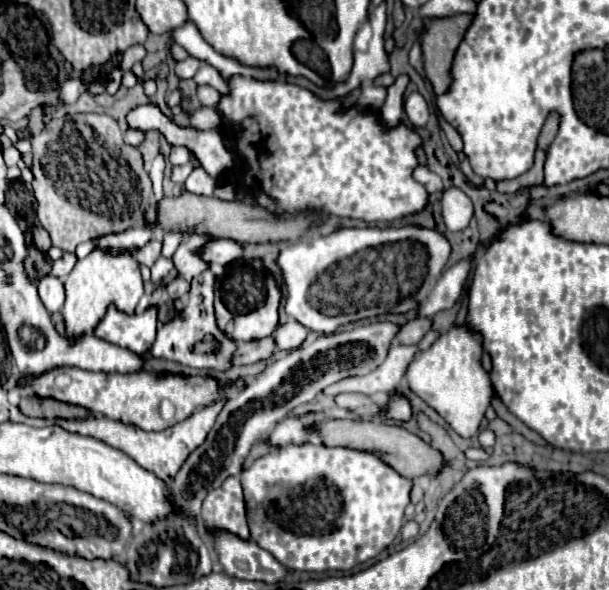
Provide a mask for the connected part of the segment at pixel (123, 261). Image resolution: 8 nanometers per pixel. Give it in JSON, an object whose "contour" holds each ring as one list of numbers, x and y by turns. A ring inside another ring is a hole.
{"contour":[[96,250,84,260,78,260,74,270,64,280,66,302,62,308,62,318,66,326,68,340,76,340,82,334,94,334,96,326,104,318,110,304,114,304,120,312,132,314,144,294,140,268,134,256,110,256,108,250]]}

